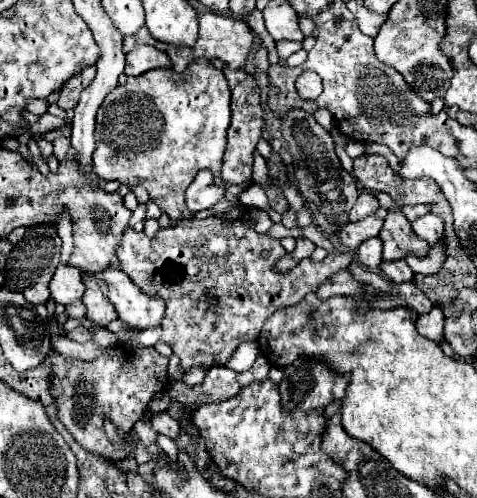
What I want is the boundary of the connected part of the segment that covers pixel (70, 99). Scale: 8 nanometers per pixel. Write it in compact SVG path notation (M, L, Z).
M90 66L90 68L82 70L80 74L72 76L72 78L64 84L64 88L60 90L60 98L58 98L56 104L58 104L62 110L72 110L72 108L76 108L78 98L80 98L80 92L82 92L86 86L90 86L90 82L94 80L94 74L96 74L96 68Z

